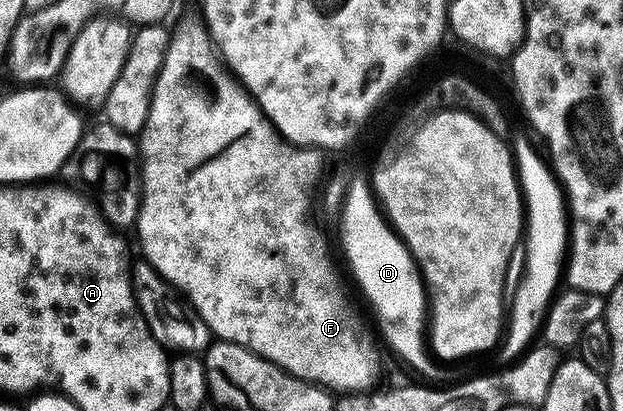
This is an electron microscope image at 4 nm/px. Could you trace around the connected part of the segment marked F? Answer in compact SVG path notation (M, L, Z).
M200 17L197 18L185 18L177 27L172 27L171 37L169 40L169 47L165 53L165 59L161 65L161 71L157 77L157 83L153 89L153 95L151 96L151 108L147 112L147 120L145 121L145 127L141 130L139 135L139 173L141 175L141 204L137 207L137 220L135 223L135 229L137 229L137 238L141 241L141 250L143 253L144 261L149 262L154 268L157 269L157 273L173 287L174 290L180 292L187 299L193 311L202 318L207 324L207 328L213 334L214 339L222 342L234 342L239 344L243 348L247 348L251 352L255 352L261 358L266 358L269 362L273 362L280 368L280 370L286 370L291 376L301 378L305 382L311 382L314 386L322 387L330 392L369 392L374 389L373 386L377 382L377 377L381 374L381 358L377 355L377 346L373 343L373 334L365 327L365 322L361 319L359 311L353 307L353 302L349 299L349 294L345 291L345 286L341 283L341 278L337 275L337 266L333 263L333 254L329 251L329 242L325 239L325 234L312 222L313 218L313 189L317 185L319 187L323 182L323 175L326 173L325 162L323 159L322 151L316 148L310 148L308 146L295 146L289 142L286 138L282 138L281 134L274 128L272 122L265 117L265 113L261 110L253 100L253 95L241 85L240 81L227 69L224 61L219 57L218 51L213 45L213 40L209 36L209 27L205 25L204 21Z

